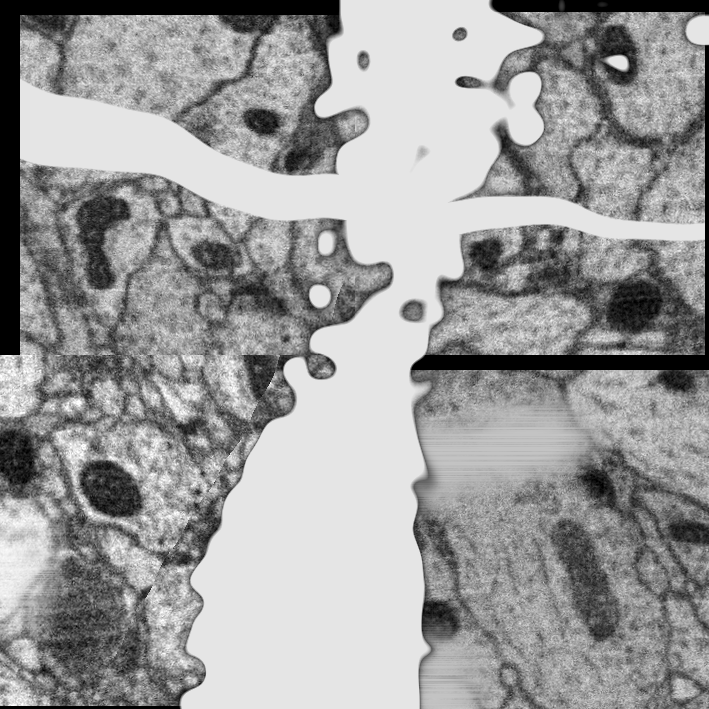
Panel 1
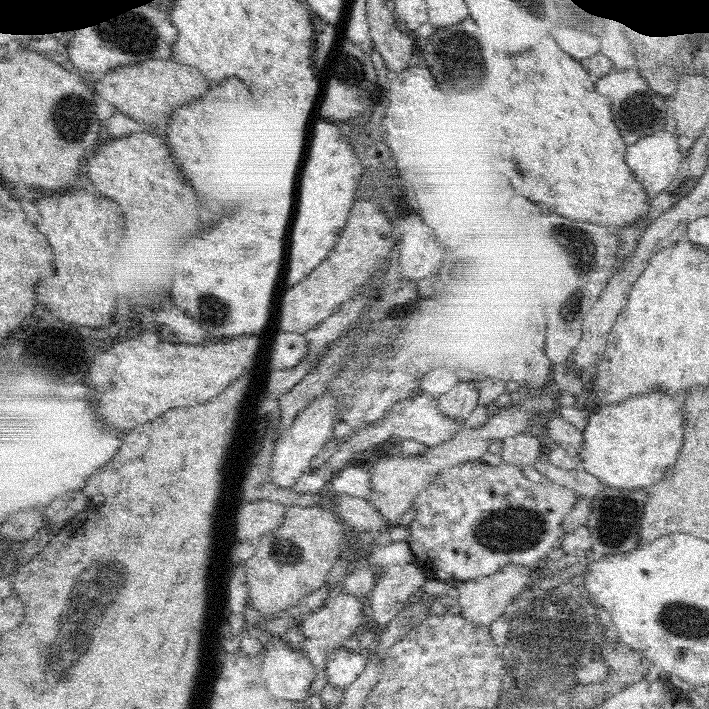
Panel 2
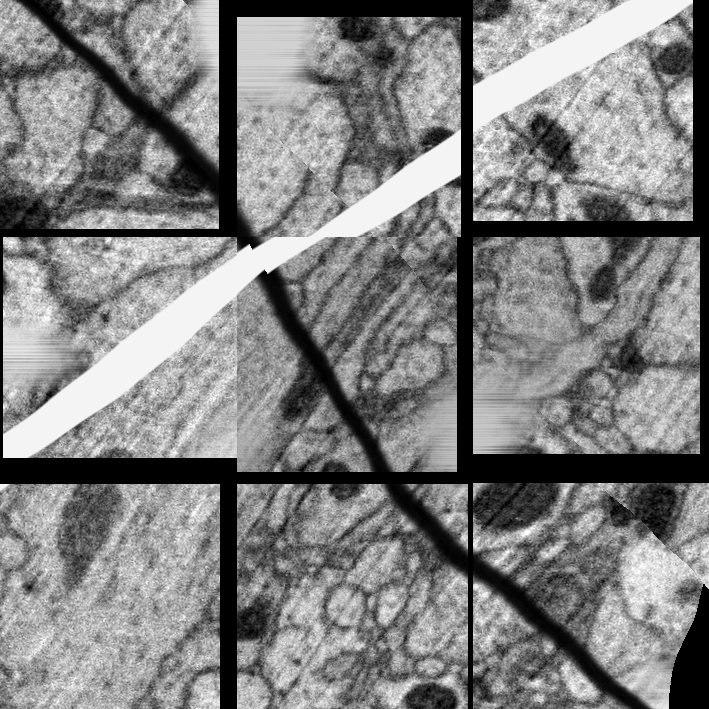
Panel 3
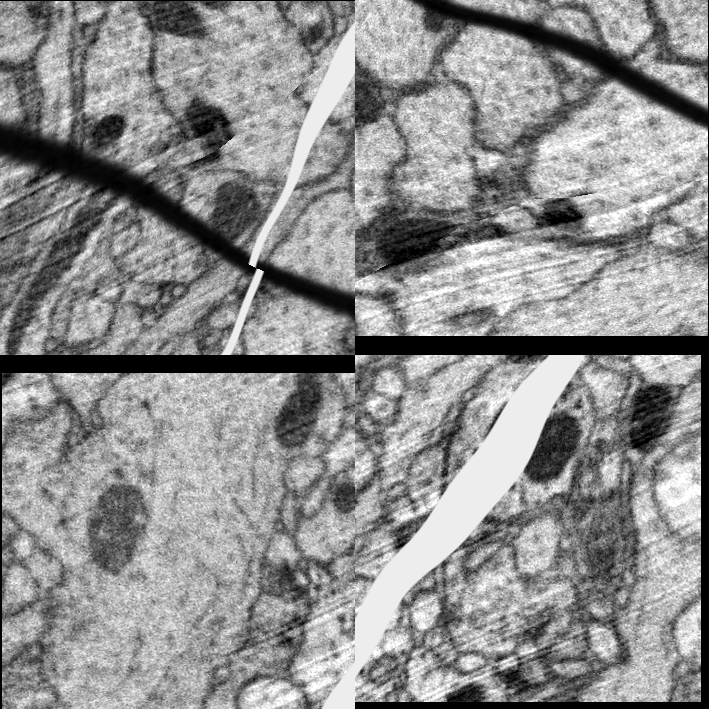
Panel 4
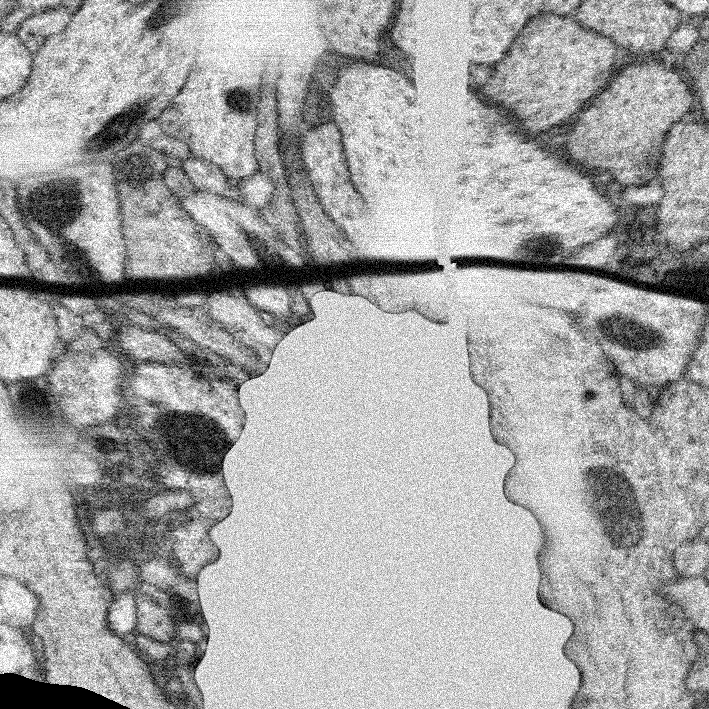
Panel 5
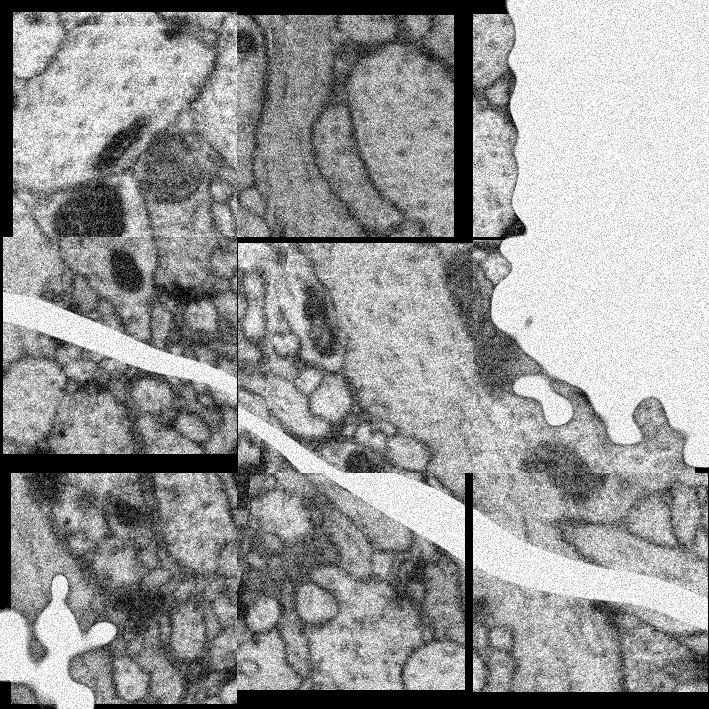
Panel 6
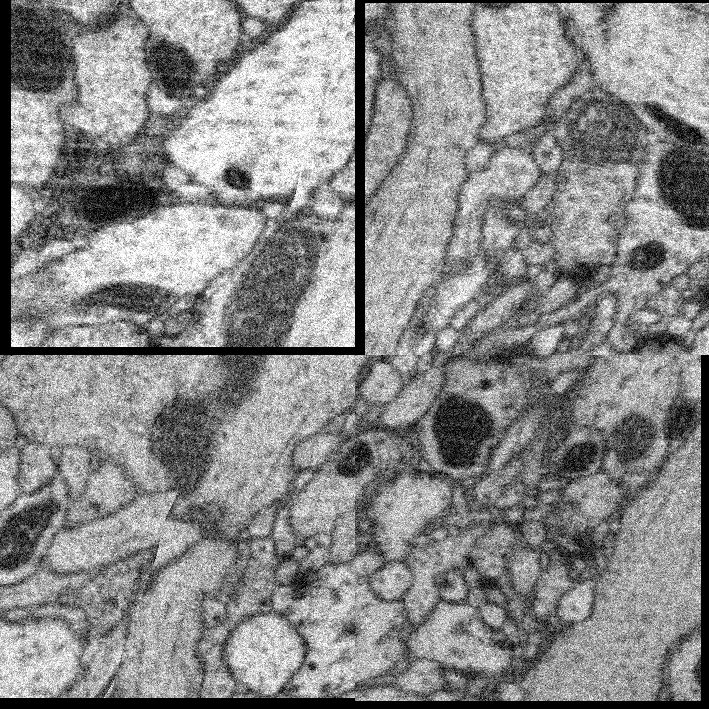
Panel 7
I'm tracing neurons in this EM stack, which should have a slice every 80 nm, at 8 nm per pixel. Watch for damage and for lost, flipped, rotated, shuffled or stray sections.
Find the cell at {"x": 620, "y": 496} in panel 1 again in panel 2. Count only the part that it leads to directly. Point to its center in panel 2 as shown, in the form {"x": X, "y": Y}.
{"x": 60, "y": 510}

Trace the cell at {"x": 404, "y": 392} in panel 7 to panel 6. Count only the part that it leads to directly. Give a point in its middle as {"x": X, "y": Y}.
{"x": 281, "y": 397}

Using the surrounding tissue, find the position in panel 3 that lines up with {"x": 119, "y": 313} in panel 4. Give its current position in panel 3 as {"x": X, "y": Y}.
{"x": 449, "y": 354}

